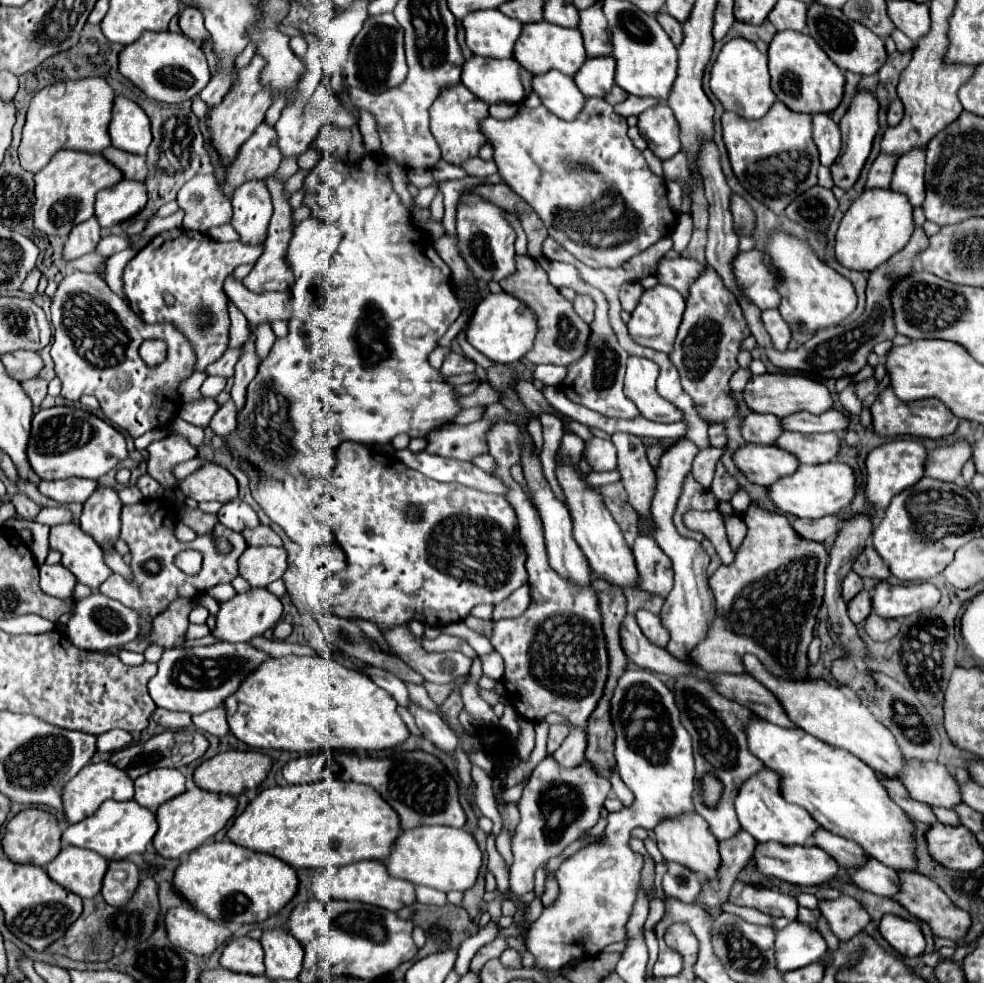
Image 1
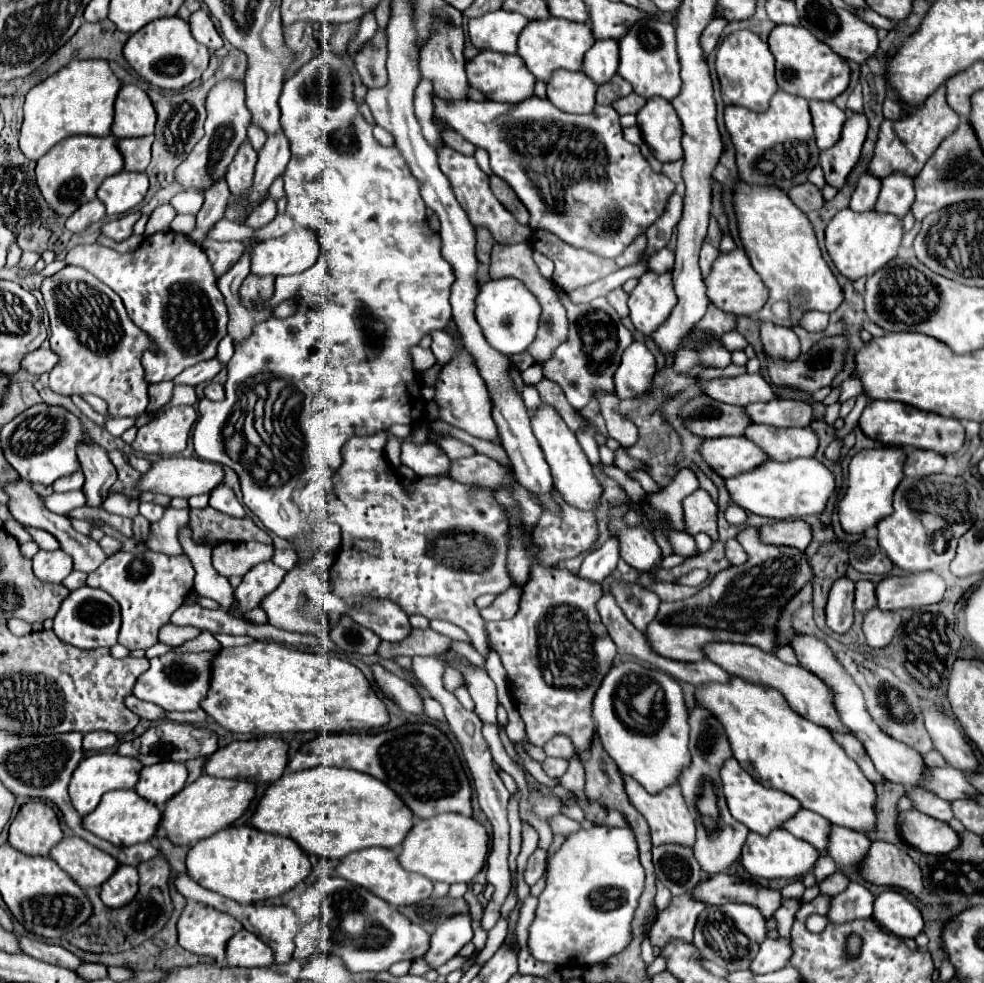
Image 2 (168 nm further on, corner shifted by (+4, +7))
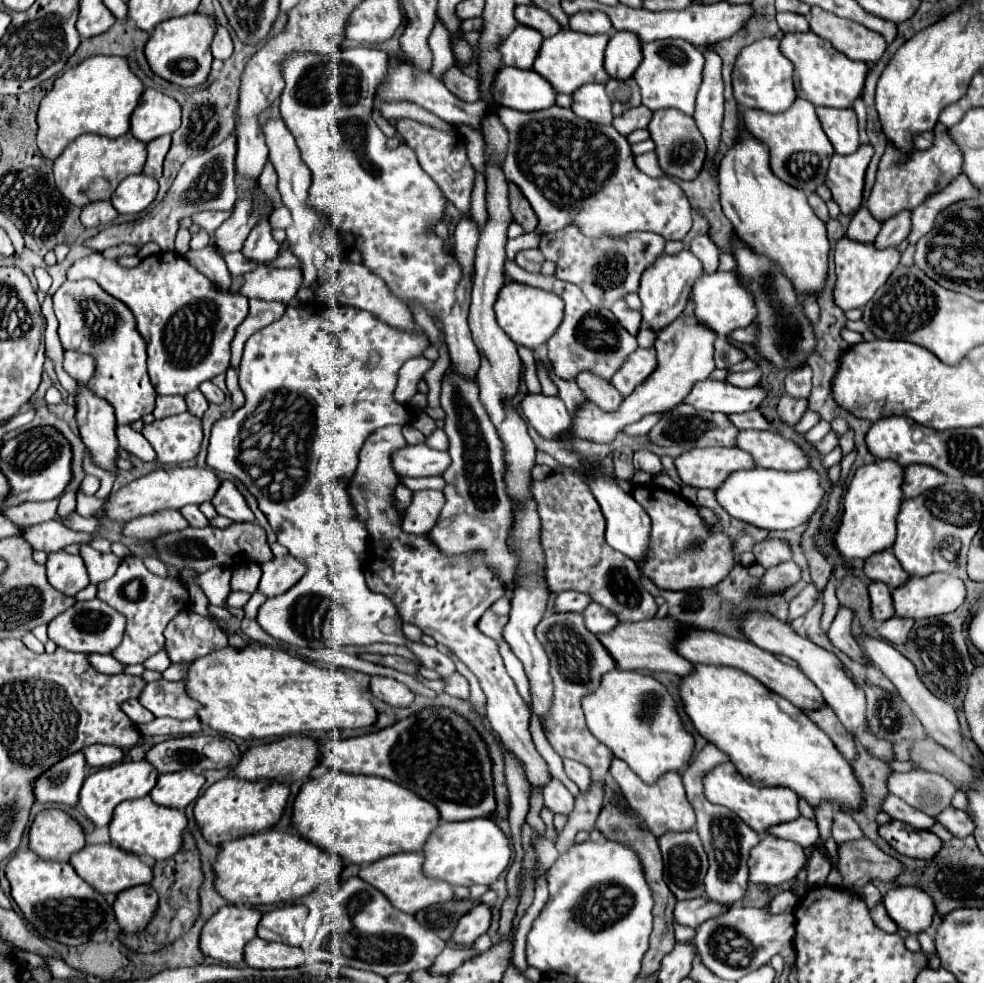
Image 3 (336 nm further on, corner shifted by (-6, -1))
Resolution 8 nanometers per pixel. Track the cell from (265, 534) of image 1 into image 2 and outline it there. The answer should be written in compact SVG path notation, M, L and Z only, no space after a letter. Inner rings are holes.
M211 506L207 508L193 508L189 512L189 524L193 528L195 540L209 540L209 542L265 542L271 544L271 536L259 528L251 518L231 518L227 514L215 512Z

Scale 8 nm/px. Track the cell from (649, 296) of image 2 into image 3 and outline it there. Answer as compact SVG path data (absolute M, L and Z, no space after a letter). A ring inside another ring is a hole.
M681 250L679 254L661 254L661 258L657 258L657 262L653 262L653 266L649 266L649 270L645 270L645 274L641 276L641 286L637 290L643 302L641 310L643 322L653 330L669 326L685 310L691 286L701 276L703 276L701 260L695 254L691 254L691 250Z

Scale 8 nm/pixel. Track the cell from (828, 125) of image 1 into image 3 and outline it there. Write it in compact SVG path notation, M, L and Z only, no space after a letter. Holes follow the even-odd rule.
M817 108L817 116L835 148L835 154L853 154L859 148L857 116L851 108Z

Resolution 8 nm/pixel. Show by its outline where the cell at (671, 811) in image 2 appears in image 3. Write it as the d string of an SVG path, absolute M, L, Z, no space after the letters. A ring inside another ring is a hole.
M613 758L611 766L609 766L609 774L621 788L623 798L627 800L627 806L645 820L645 824L655 832L655 838L663 836L667 830L691 830L695 826L695 814L693 814L691 804L687 802L683 782L677 772L669 772L669 774L661 776L657 782L647 784L623 760Z

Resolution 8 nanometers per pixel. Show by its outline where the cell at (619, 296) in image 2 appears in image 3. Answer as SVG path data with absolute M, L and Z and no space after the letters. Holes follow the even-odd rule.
M617 300L611 308L611 312L615 314L615 318L621 322L621 326L625 326L625 330L629 330L629 334L637 336L639 332L639 324L641 324L641 314L631 310L625 300Z

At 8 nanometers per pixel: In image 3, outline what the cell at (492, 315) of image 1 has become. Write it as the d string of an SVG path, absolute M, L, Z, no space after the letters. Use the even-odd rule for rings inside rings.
M507 282L501 288L499 298L495 302L495 314L499 326L517 346L527 346L531 350L537 350L539 344L545 344L555 334L563 318L563 308L565 304L557 294L549 294L547 290L519 284L519 282Z

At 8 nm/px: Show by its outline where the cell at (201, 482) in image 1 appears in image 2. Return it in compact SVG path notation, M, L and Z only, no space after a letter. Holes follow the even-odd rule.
M169 456L153 464L153 468L143 474L139 486L141 492L161 492L167 496L191 498L195 494L209 494L223 482L223 468L219 464L201 458L181 458Z

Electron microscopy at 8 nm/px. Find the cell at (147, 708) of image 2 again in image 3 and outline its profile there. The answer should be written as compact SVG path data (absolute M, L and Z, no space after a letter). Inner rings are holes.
M131 698L131 700L125 700L123 704L121 704L121 710L135 722L135 724L147 724L147 722L151 722L155 716L149 712L149 710L145 710L141 704L139 704L139 700L135 700L135 698Z

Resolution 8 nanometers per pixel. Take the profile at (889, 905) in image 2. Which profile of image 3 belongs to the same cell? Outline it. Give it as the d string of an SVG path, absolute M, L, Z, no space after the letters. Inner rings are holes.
M915 886L891 888L883 896L883 904L897 926L909 930L911 934L925 932L933 922L933 900L929 900L929 894L923 894Z

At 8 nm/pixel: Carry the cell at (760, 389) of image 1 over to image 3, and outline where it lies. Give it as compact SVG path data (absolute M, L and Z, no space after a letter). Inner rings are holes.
M707 378L707 380L695 382L691 392L685 396L683 404L693 406L695 410L733 414L733 412L755 410L765 400L765 396L767 392L759 386L743 390L727 382L717 382Z

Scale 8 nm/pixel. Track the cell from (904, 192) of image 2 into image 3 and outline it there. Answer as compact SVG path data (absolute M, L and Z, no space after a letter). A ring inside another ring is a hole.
M901 212L901 214L889 218L889 222L885 222L881 226L881 232L875 238L875 246L879 250L899 246L909 236L909 230L911 230L911 214Z

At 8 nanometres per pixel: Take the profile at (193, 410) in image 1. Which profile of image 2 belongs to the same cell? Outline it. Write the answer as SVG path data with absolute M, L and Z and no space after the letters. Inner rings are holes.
M173 406L163 414L157 414L149 424L141 426L131 446L143 454L179 454L185 450L189 432L197 418L199 414L193 406Z

